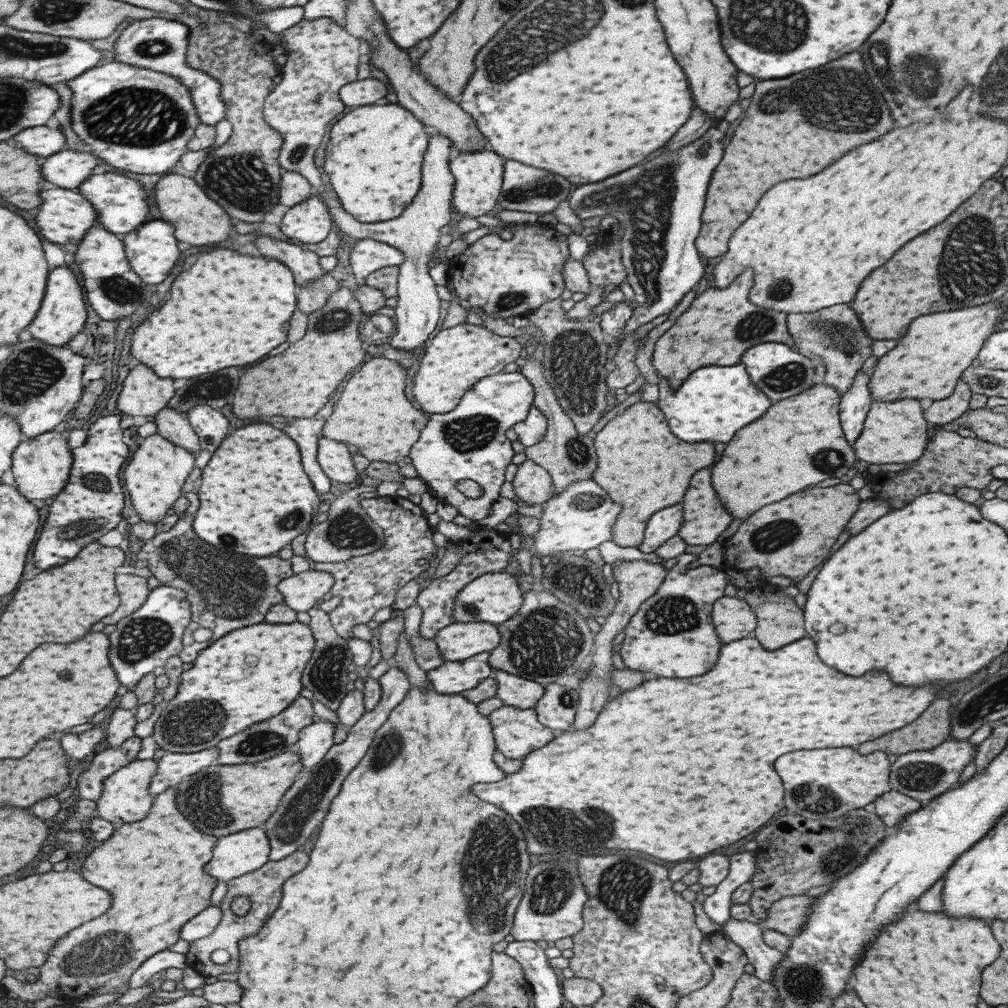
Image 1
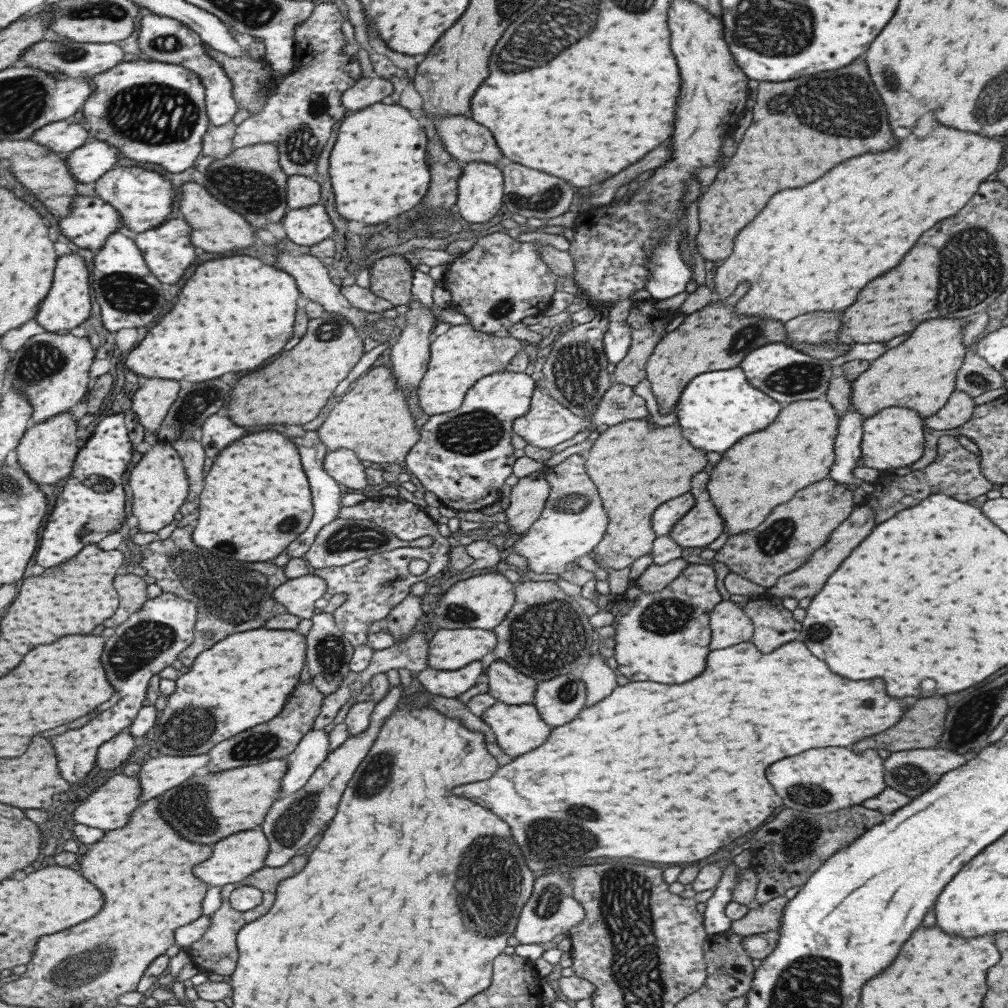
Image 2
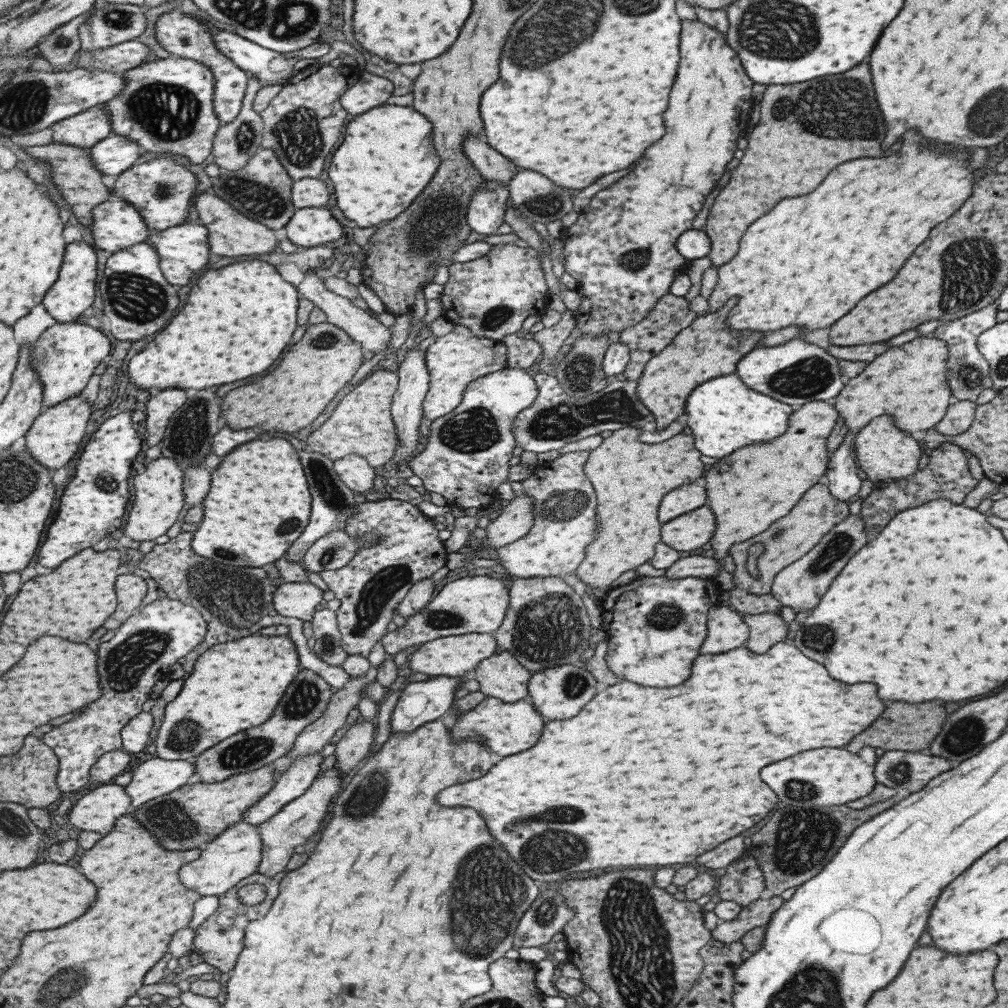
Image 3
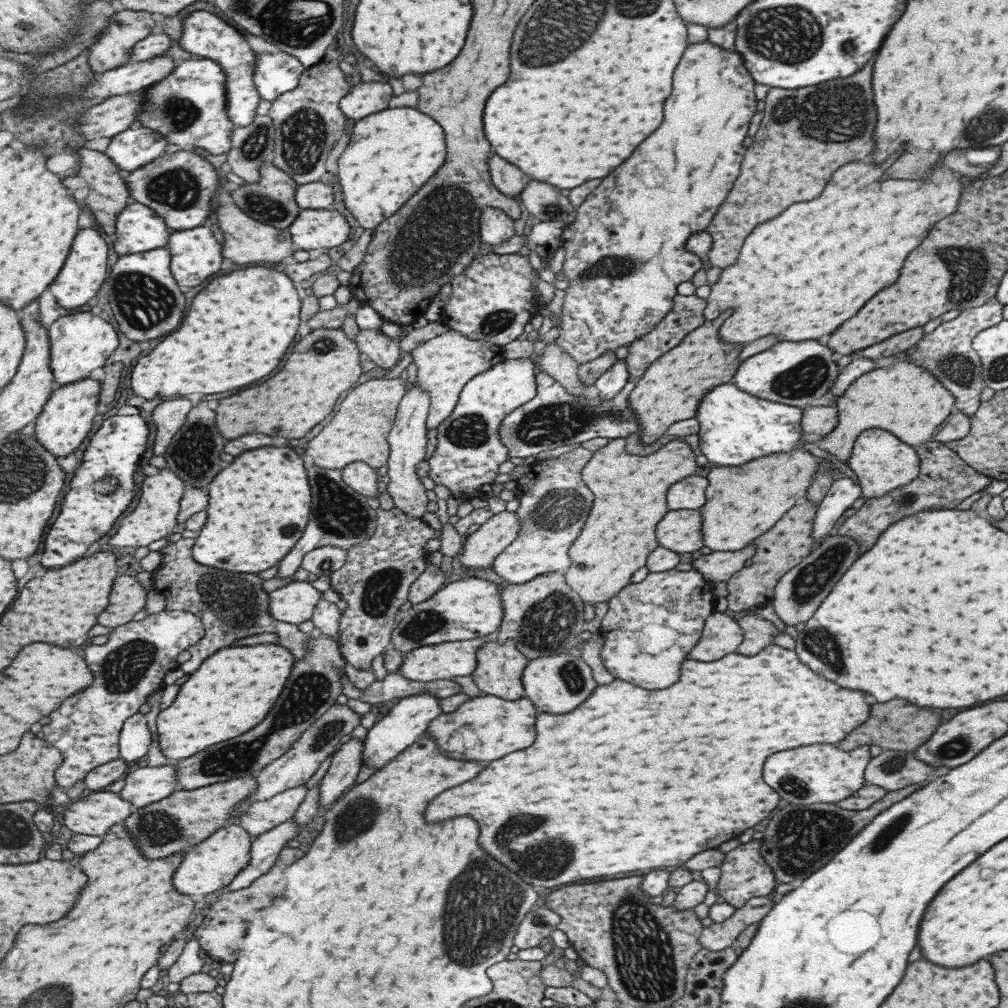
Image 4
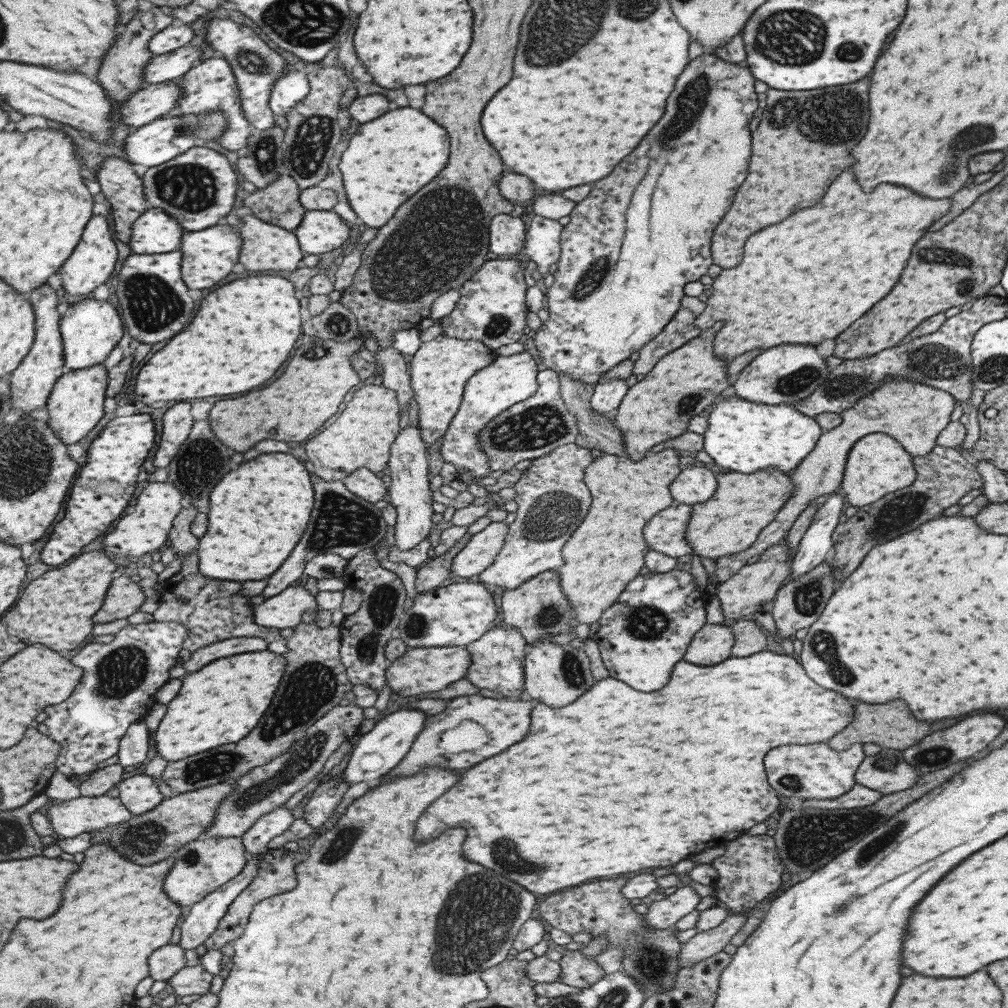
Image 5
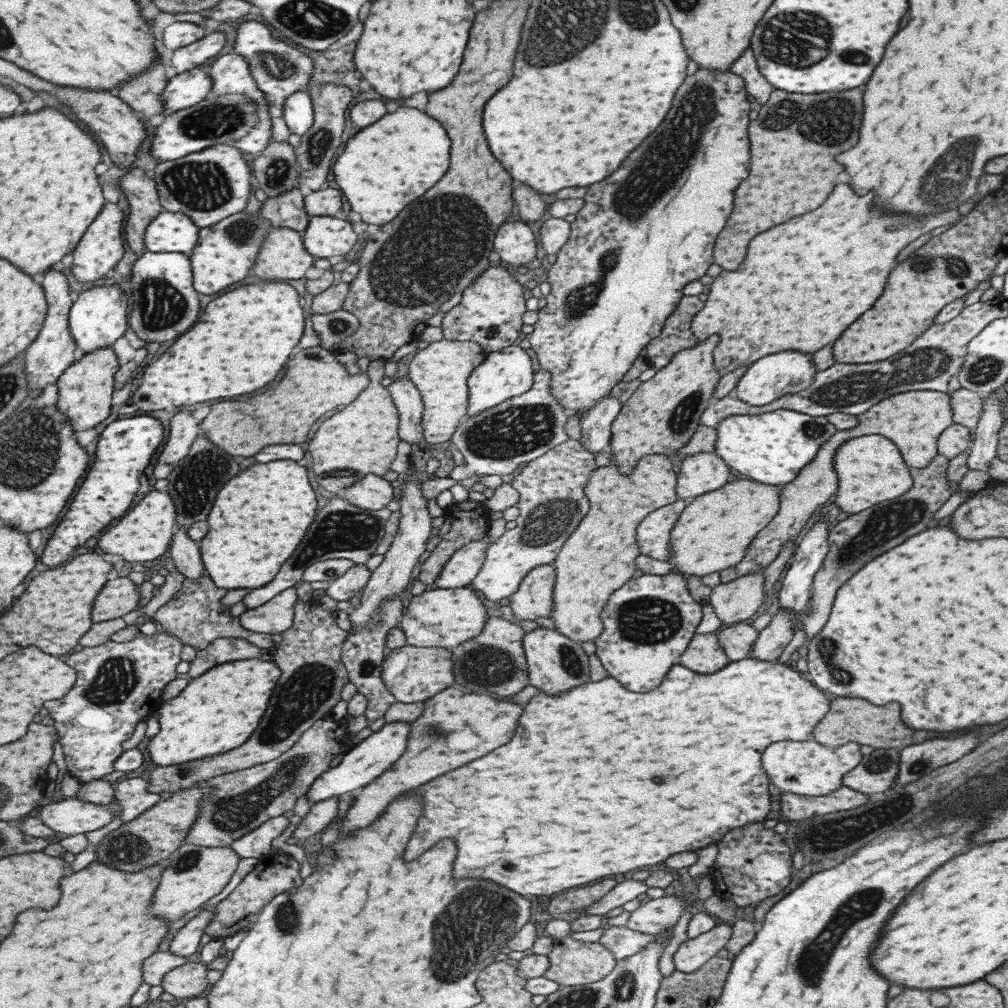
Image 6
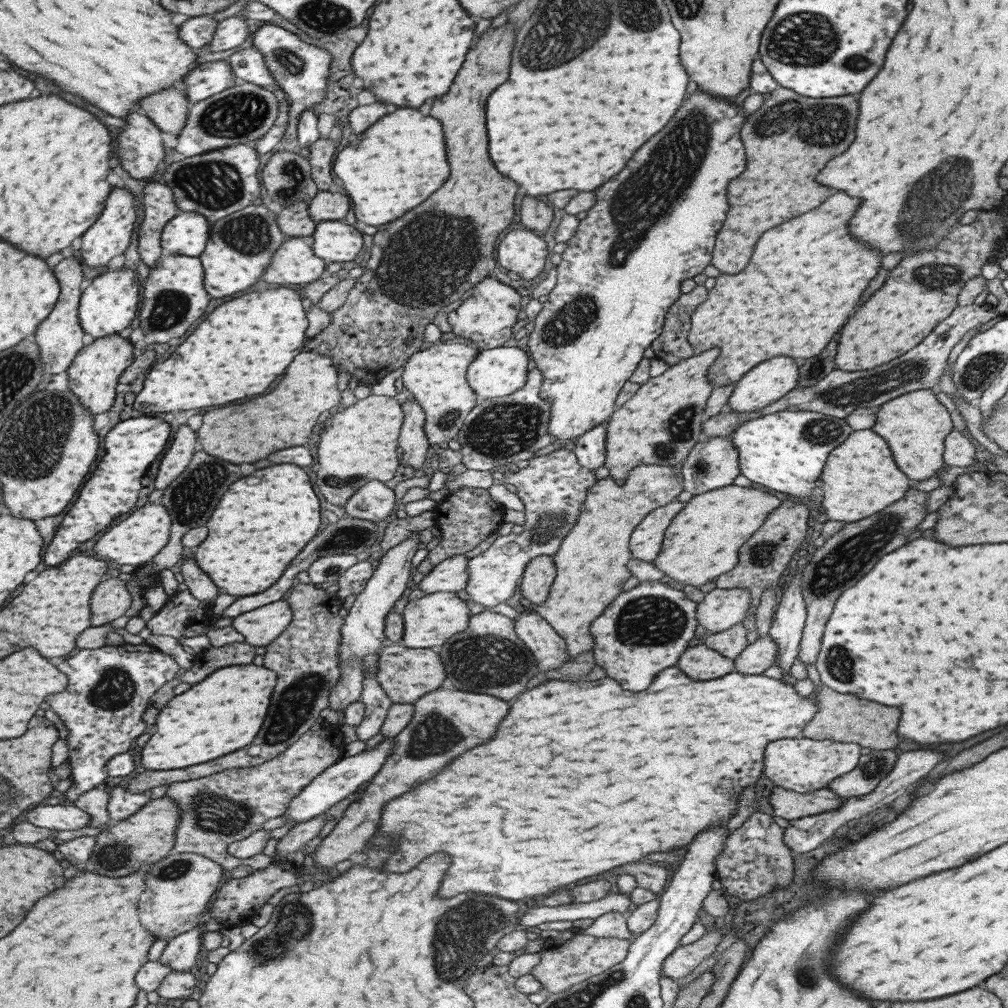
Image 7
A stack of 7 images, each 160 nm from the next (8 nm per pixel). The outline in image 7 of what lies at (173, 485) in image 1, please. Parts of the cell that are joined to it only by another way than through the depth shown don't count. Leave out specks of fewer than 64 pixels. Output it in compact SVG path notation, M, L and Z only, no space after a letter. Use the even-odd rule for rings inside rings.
M161 502L146 503L141 510L131 513L126 519L111 527L111 530L97 542L95 550L101 556L113 558L118 564L130 564L137 568L145 566L168 544L172 535L170 512Z

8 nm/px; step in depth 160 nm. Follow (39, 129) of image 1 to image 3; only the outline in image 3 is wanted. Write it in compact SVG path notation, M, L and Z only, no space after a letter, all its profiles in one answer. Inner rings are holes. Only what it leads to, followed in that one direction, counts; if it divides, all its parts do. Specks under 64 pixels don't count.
M105 106L89 108L81 115L71 116L52 126L53 142L91 148L101 140L113 136L113 123Z

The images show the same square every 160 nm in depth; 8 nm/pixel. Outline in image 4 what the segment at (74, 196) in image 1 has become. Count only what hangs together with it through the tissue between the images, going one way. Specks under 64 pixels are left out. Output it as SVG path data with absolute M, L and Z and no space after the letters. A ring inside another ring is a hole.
M133 202L117 217L116 228L113 243L119 256L167 247L174 233L152 208Z

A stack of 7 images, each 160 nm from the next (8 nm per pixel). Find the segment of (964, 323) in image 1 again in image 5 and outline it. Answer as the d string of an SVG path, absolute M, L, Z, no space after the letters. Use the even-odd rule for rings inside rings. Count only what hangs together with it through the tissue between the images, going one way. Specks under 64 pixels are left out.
M885 379L869 394L862 396L850 409L840 412L841 422L819 435L813 450L790 472L794 491L776 513L769 526L759 531L753 545L737 554L720 556L715 561L715 578L725 582L742 566L752 562L768 546L785 538L796 516L817 496L839 490L849 449L862 436L883 433L896 440L913 457L925 456L935 445L936 436L950 421L954 398L945 391L912 380Z

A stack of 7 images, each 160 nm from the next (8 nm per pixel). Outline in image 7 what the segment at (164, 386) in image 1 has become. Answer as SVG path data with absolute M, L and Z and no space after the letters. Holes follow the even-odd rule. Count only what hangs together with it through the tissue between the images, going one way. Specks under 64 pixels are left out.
M183 424L179 428L179 432L175 434L175 440L173 440L169 452L161 460L159 478L155 480L157 490L165 490L187 470L189 462L193 460L193 454L197 452L197 442L199 442L197 432L191 430L187 424Z

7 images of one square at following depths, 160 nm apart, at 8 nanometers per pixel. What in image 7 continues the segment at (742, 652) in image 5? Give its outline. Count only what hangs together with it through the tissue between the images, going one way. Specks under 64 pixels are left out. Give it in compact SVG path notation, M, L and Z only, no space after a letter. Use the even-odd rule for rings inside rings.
M749 623L734 624L727 630L705 634L701 643L705 648L709 648L709 650L733 661L747 646L745 635L748 627Z

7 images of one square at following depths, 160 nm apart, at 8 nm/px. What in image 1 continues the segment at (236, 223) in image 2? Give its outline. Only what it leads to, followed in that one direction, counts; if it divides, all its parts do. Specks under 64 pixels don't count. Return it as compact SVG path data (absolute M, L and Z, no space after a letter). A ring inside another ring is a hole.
M167 173L154 186L155 202L161 213L161 219L173 223L177 228L177 240L189 242L193 246L217 244L229 238L235 220L216 200L205 192L194 179L184 174Z

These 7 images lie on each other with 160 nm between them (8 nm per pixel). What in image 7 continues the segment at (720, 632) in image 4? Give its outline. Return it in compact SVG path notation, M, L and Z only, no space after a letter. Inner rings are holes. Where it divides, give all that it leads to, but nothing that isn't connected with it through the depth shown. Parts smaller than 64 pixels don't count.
M700 642L688 647L677 662L677 668L693 680L713 680L734 671L734 662L721 654L705 648Z

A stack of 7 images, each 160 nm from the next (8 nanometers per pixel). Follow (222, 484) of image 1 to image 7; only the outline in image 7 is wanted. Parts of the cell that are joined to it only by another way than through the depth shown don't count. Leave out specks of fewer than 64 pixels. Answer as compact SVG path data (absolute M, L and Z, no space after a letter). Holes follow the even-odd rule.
M275 464L257 474L237 480L223 496L217 514L209 520L209 538L197 550L199 566L213 578L213 582L236 598L251 596L271 588L305 548L321 526L321 502L305 468L295 464Z

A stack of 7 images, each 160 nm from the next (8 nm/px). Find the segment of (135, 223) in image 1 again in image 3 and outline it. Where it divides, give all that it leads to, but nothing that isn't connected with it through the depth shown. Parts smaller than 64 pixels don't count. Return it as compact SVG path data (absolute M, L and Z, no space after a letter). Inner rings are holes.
M172 158L147 160L117 176L112 192L113 198L119 198L132 204L144 216L151 232L165 231L187 222L189 208L193 198L199 195L197 178Z

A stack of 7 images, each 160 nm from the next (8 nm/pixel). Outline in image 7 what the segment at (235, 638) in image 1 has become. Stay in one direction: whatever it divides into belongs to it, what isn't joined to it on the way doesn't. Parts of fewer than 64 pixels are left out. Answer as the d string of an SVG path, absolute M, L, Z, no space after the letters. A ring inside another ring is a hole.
M257 664L229 666L213 672L207 680L193 686L161 712L157 734L147 742L143 767L147 770L175 770L203 764L249 746L265 724L277 672Z

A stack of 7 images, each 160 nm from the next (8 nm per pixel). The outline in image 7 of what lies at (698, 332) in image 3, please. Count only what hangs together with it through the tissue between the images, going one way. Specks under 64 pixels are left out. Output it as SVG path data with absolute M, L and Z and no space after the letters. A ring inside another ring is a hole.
M711 348L711 350L704 350L703 352L696 352L691 355L689 358L684 358L679 360L677 364L673 366L668 366L667 370L655 378L649 378L647 382L644 382L639 386L635 395L628 399L625 403L619 406L617 411L613 411L610 417L608 418L608 423L606 424L606 437L605 437L605 452L604 452L604 466L607 468L608 475L617 483L622 484L628 475L628 472L639 465L644 464L658 464L659 466L671 466L681 462L689 454L689 451L692 449L692 446L701 439L701 430L700 424L701 420L704 418L704 406L706 405L707 397L712 391L712 384L710 380L705 378L705 373L709 369L709 365L717 358L717 348Z

